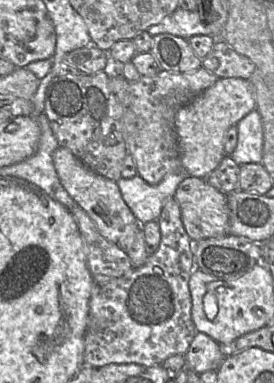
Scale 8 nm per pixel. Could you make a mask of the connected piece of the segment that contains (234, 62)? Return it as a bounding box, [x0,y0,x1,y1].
[202,39,255,80]

